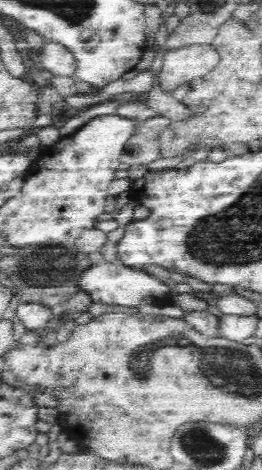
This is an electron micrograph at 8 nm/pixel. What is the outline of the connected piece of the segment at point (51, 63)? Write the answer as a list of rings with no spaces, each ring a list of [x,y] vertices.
[[[45,39],[45,44],[38,54],[39,66],[53,76],[74,76],[76,62],[73,53],[65,45]]]

